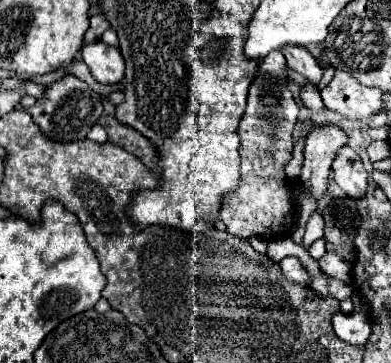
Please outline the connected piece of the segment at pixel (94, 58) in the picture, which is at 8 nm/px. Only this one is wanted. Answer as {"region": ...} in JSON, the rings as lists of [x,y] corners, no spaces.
{"region":[[[97,40],[81,48],[81,58],[99,84],[119,84],[123,80],[125,62],[119,48]]]}

